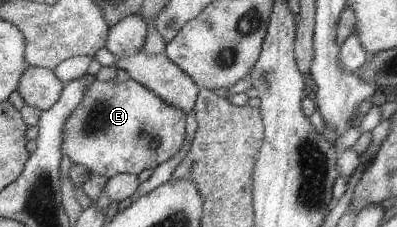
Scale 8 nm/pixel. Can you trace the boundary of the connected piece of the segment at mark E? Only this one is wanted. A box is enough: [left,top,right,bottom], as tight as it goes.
[61,78,184,178]

